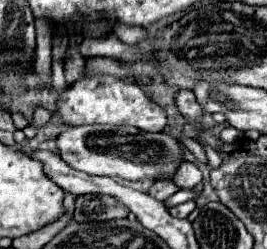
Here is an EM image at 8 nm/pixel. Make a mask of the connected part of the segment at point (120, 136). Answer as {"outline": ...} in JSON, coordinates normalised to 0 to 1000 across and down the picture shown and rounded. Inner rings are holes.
{"outline":[[[431,502],[251,510],[213,550],[213,598],[228,639],[288,687],[333,703],[453,711],[476,727],[648,719],[655,687],[693,655],[693,614],[655,550],[640,550],[618,526],[551,534],[513,510],[431,510]]]}

